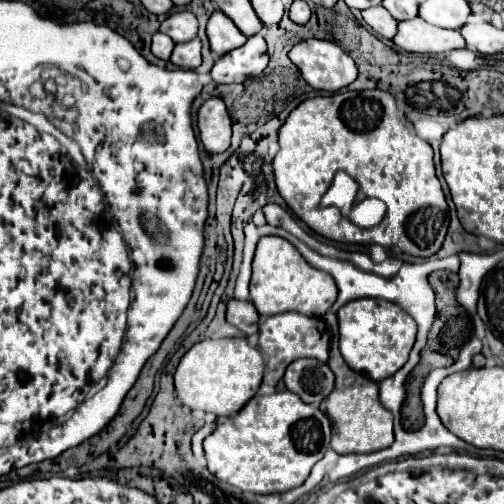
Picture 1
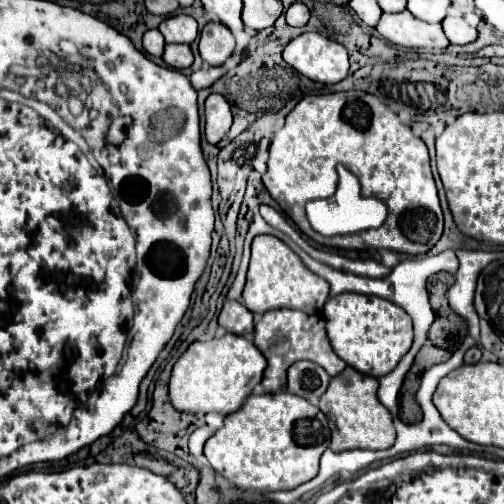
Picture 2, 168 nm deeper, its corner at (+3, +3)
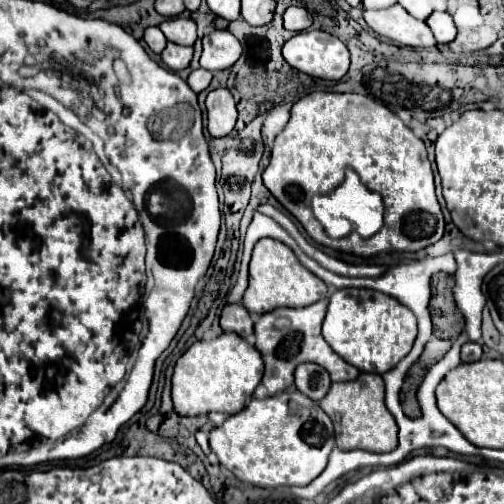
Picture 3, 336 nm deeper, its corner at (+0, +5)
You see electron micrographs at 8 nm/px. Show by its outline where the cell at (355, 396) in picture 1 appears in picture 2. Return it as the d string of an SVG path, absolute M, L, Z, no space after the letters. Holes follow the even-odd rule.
M346 367L340 375L330 381L328 391L322 397L322 411L328 415L332 431L332 451L348 449L388 449L394 445L394 425L390 411L376 397L378 379L358 373L352 367Z

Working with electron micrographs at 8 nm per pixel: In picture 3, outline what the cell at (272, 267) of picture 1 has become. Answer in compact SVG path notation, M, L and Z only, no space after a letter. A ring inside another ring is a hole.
M273 239L257 241L249 265L249 287L243 295L243 305L251 313L267 313L277 307L307 307L317 303L327 293L327 287L321 279L315 279L295 257L295 253Z

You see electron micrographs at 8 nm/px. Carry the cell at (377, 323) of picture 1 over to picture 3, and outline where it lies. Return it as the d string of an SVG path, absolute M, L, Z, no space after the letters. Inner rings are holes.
M339 289L329 299L323 337L347 363L369 373L391 371L413 347L417 337L415 315L397 299L373 289Z

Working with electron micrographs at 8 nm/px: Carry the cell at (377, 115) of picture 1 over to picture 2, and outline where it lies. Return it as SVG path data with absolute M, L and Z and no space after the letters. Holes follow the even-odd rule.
M340 91L340 93L330 93L330 95L304 97L288 113L284 127L272 139L268 171L264 173L262 181L264 181L266 189L270 191L270 195L274 197L274 201L298 225L298 229L320 245L330 245L330 247L340 247L340 249L390 249L396 253L422 255L422 253L428 253L442 235L444 219L442 219L436 183L434 183L434 177L430 171L428 147L420 137L416 137L412 133L410 127L400 123L398 115L394 111L390 111L378 97L372 97L372 93ZM338 163L342 163L348 171L352 171L360 179L362 195L372 195L386 203L388 219L380 229L362 231L362 233L354 233L354 235L324 237L310 227L306 213L304 213L304 205L306 205L306 201L328 197L328 189L334 189L336 181L338 181L338 175L336 175Z

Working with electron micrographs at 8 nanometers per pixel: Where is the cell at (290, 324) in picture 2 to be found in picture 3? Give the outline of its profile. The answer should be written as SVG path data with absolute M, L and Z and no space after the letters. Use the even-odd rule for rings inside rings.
M321 299L315 305L307 305L303 309L283 307L263 313L261 319L255 323L255 335L257 335L255 349L261 353L265 363L265 375L261 383L267 387L269 395L281 393L287 387L291 387L295 367L303 361L311 361L325 367L333 381L355 381L359 377L361 371L357 367L351 367L347 361L343 361L323 339L321 323L325 319L325 311L327 311L327 299Z

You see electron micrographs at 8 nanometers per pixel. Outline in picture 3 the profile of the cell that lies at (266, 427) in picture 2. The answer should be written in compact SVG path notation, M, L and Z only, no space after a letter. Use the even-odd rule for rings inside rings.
M283 391L273 397L257 399L253 397L243 411L225 419L221 427L215 427L209 437L213 453L219 457L221 465L225 465L239 481L247 481L259 487L291 487L291 485L309 485L315 477L323 473L329 461L329 453L335 447L333 439L333 423L323 413L323 409L305 397L299 391Z

